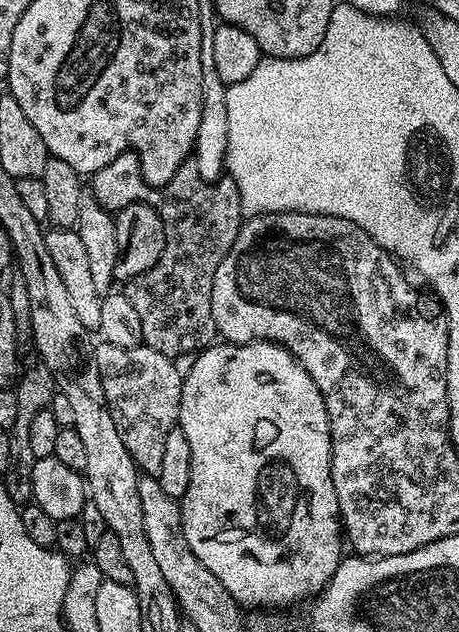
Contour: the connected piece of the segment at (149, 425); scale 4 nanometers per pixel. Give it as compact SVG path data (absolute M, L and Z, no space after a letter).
M99 341L93 347L92 353L96 368L100 372L100 380L104 384L106 407L110 410L112 424L116 424L116 432L120 432L120 440L124 440L124 448L128 448L128 456L132 456L135 466L143 475L157 476L164 457L164 440L168 432L178 426L184 375L176 372L174 359L165 358L163 354L145 344L136 348L116 348L116 344Z

